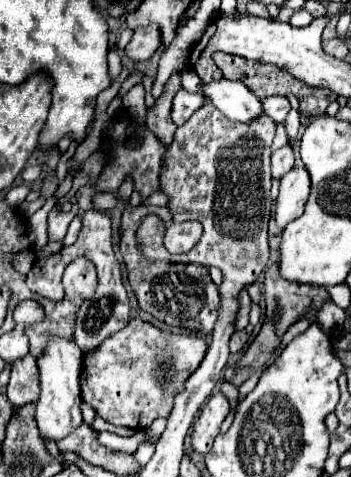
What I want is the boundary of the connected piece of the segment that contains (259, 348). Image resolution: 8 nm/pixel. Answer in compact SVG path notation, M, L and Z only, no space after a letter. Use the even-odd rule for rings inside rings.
M273 263L267 271L265 271L265 279L263 279L263 287L265 287L265 321L263 327L259 331L259 335L255 337L255 341L247 347L245 355L241 357L241 369L235 373L235 377L231 379L231 383L235 387L239 387L253 371L257 371L257 365L267 363L271 359L271 355L275 353L275 349L279 347L285 331L291 327L293 321L297 321L303 313L307 313L307 319L315 319L317 309L321 307L321 303L325 299L329 299L329 293L323 287L311 287L311 285L297 285L293 281L285 281L279 273L279 265Z

